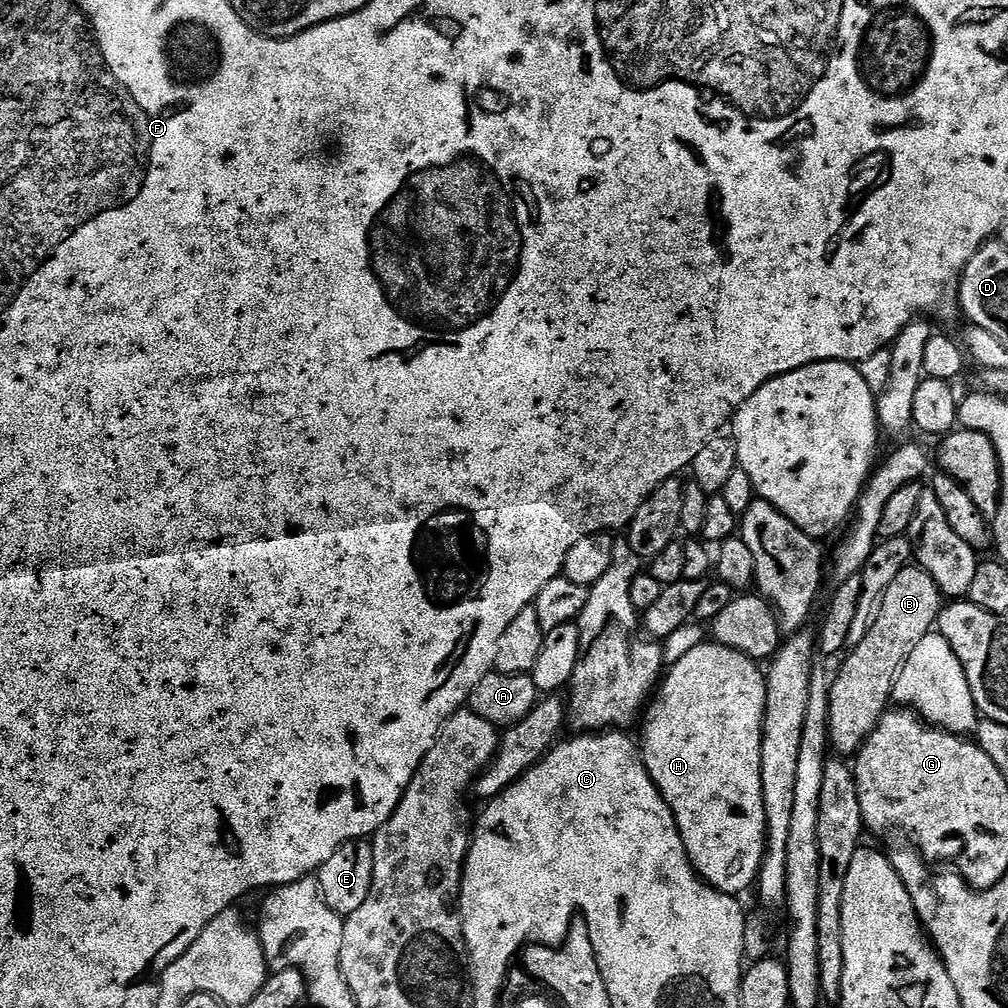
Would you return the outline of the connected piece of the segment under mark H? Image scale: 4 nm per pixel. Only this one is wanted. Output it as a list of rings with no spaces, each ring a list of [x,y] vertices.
[[[707,643],[694,645],[673,668],[671,665],[667,669],[643,717],[642,755],[654,786],[658,786],[674,814],[696,873],[710,887],[727,896],[739,897],[740,892],[755,885],[764,861],[764,848],[768,845],[766,806],[762,798],[765,673],[761,665],[746,654],[730,646]]]

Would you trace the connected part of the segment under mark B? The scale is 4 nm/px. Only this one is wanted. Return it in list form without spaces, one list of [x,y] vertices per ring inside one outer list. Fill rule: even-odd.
[[[918,566],[904,568],[902,574],[890,582],[890,590],[886,590],[880,600],[880,609],[872,619],[866,638],[843,657],[844,665],[840,673],[835,673],[832,682],[828,739],[831,747],[841,752],[837,752],[841,757],[848,758],[859,752],[868,735],[878,726],[892,700],[896,675],[910,650],[933,631],[941,607],[942,597],[934,578]]]

